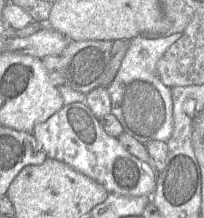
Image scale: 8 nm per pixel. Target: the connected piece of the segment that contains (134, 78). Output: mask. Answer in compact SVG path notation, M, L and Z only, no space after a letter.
M180 33L161 38L137 36L130 40L129 48L122 59L118 73L107 87L111 99L111 113L120 122L123 131L146 145L151 141L167 142L173 131L173 100L171 88L160 80L156 65L164 53L181 37Z

